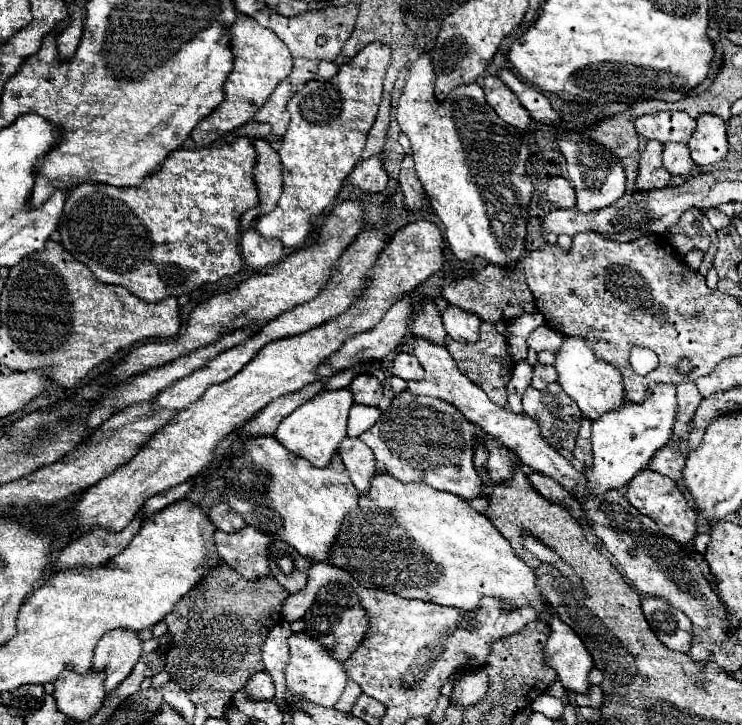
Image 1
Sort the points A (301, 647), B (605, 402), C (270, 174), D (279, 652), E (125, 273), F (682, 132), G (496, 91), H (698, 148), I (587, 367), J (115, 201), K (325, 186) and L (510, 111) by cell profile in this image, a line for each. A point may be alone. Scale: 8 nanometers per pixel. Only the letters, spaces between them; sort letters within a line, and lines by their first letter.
A
B I
C
D
E J
F
G L
H
K

